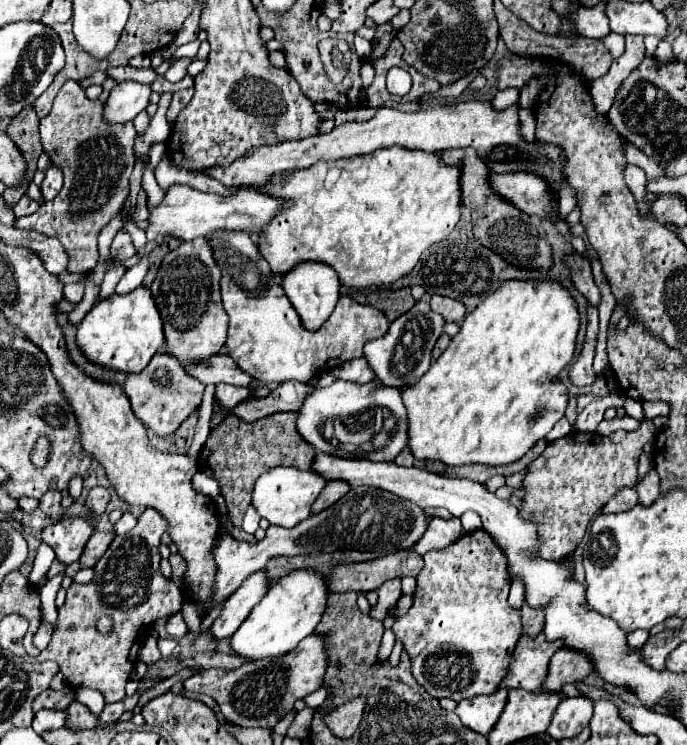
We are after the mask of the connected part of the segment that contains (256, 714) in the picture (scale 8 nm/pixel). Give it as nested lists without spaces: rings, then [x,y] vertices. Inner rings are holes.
[[[312,634],[304,638],[292,652],[274,658],[260,658],[252,662],[244,662],[236,670],[202,670],[184,680],[184,688],[196,694],[212,696],[220,712],[228,722],[238,726],[262,726],[274,728],[274,724],[292,710],[298,698],[306,698],[316,692],[328,670],[328,654],[326,654],[326,638],[320,634]]]

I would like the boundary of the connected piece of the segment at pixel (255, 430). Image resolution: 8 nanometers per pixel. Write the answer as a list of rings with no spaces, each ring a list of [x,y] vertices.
[[[278,412],[256,422],[244,422],[234,414],[228,414],[216,428],[210,430],[210,436],[198,456],[198,470],[220,482],[234,526],[242,526],[242,516],[250,504],[254,482],[262,472],[276,466],[296,466],[300,470],[308,470],[312,466],[316,450],[300,436],[296,420],[298,412]]]

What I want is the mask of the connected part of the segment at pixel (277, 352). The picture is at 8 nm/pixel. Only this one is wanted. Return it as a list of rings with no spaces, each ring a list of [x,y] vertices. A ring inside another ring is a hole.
[[[212,232],[208,238],[216,250],[216,262],[222,268],[222,302],[230,316],[224,346],[240,370],[254,380],[260,380],[262,384],[282,384],[286,380],[306,384],[316,376],[316,362],[326,368],[330,360],[348,362],[360,358],[368,340],[386,334],[388,320],[384,312],[368,304],[358,304],[350,296],[340,296],[324,326],[314,332],[306,330],[248,232]]]

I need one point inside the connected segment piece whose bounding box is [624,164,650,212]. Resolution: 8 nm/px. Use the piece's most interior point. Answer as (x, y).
(635, 178)

